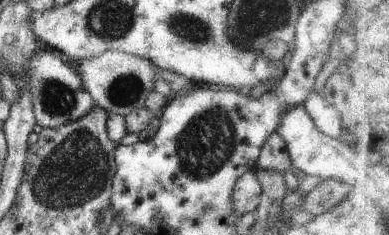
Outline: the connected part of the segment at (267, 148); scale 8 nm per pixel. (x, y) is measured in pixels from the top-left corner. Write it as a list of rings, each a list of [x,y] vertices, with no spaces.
[[[276,131],[271,133],[261,147],[255,170],[285,173],[291,167],[291,155],[285,140]]]

